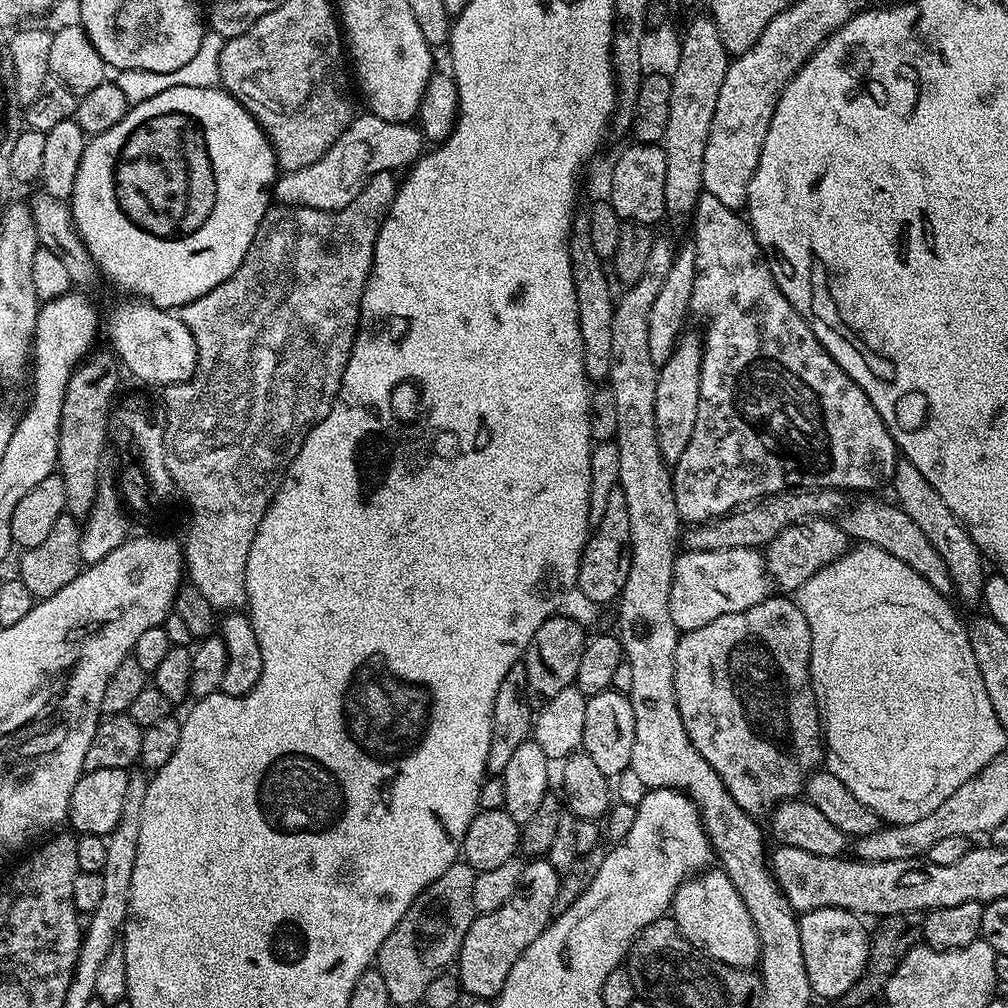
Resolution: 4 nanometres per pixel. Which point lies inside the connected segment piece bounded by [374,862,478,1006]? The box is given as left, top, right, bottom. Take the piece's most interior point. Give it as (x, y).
(428, 939)

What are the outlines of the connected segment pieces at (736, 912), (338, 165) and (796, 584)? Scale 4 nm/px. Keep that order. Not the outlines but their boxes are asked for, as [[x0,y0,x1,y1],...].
[[671,870,762,970],[274,114,426,212],[763,518,850,594]]

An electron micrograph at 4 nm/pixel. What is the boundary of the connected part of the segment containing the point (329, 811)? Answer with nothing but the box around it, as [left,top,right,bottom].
[256,752,348,848]

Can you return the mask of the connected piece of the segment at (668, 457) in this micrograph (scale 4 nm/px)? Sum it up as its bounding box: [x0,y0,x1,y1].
[654,334,704,466]

